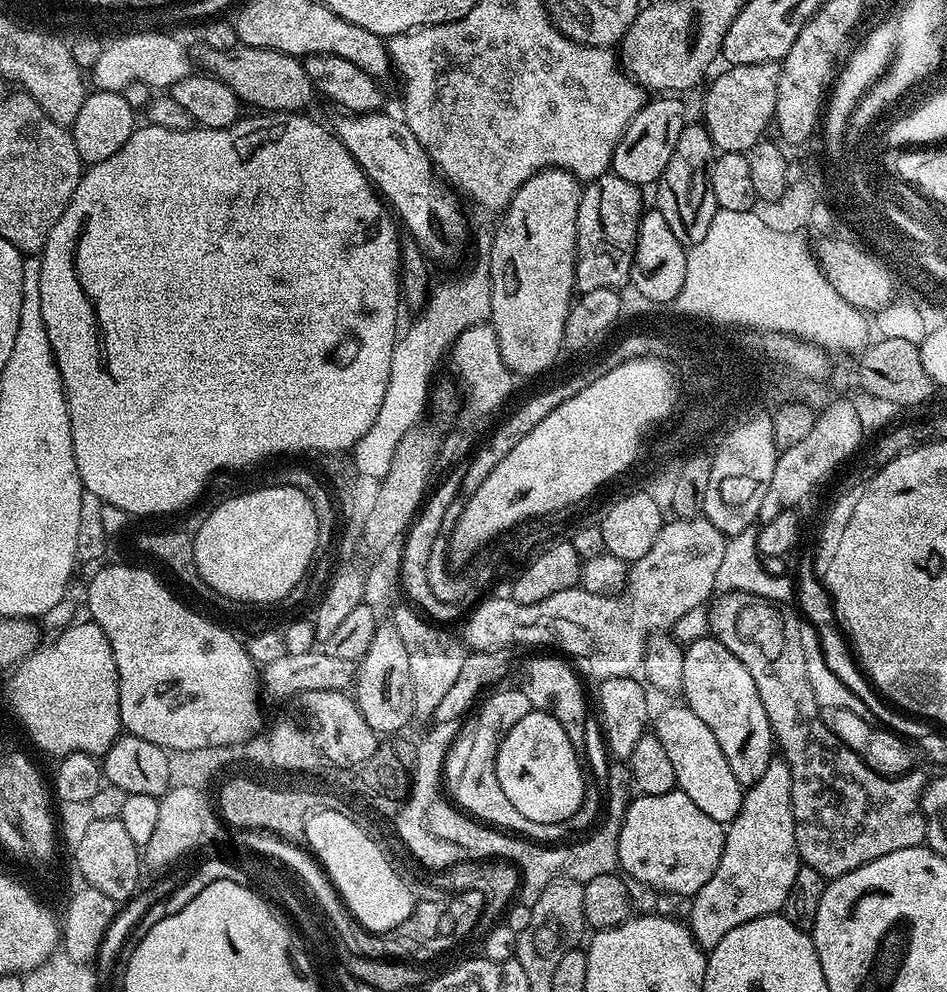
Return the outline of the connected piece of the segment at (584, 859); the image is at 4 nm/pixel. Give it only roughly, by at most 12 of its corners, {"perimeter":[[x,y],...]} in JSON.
{"perimeter":[[461,721],[435,722],[416,748],[401,832],[416,862],[509,861],[519,903],[620,868],[623,815],[577,844],[545,846],[444,801]]}

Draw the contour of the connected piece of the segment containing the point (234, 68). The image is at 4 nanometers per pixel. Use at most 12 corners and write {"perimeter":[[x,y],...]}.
{"perimeter":[[204,48],[200,60],[245,105],[304,112],[314,83],[297,57]]}

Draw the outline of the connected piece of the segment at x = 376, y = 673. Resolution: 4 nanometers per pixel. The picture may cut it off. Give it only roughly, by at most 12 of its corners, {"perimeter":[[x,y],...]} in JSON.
{"perimeter":[[376,625],[354,699],[377,734],[416,716],[408,647]]}

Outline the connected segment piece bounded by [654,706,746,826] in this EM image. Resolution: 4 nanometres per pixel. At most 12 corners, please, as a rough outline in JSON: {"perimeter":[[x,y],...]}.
{"perimeter":[[688,707],[666,709],[654,734],[676,788],[727,826],[742,806],[714,730]]}

